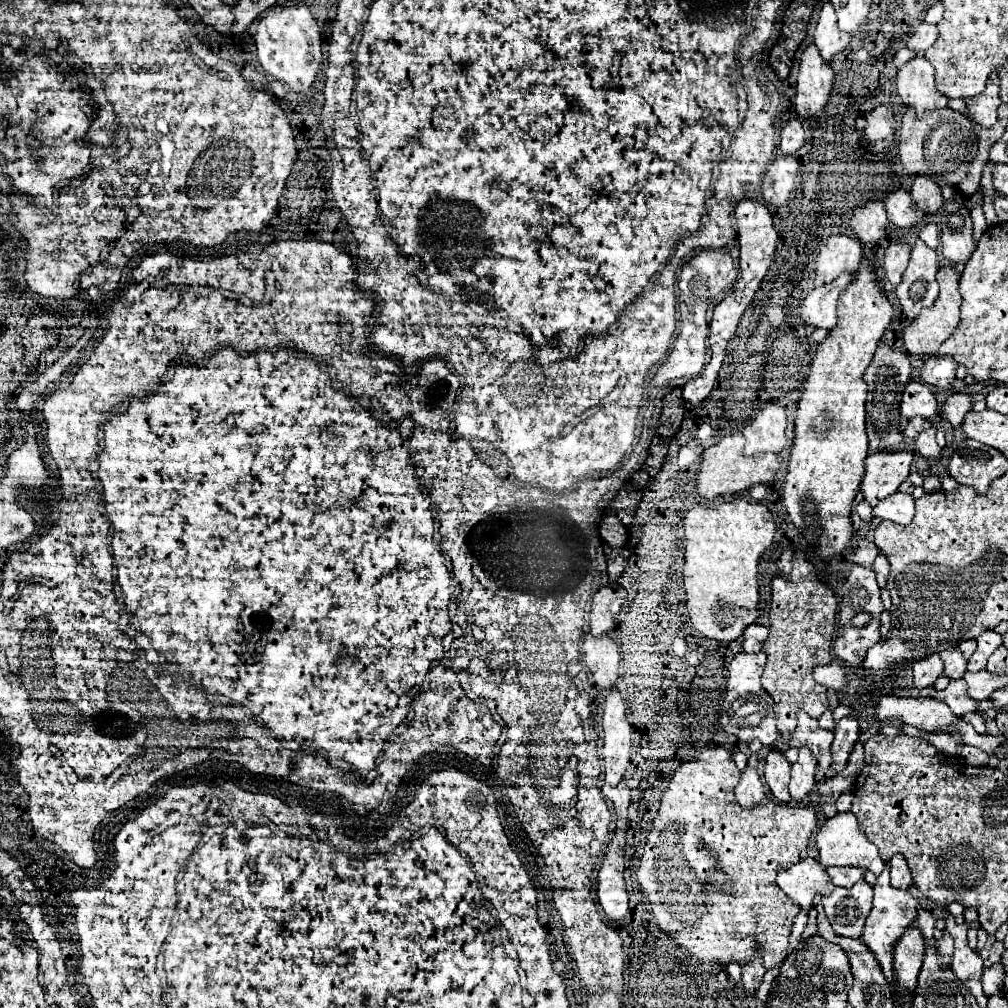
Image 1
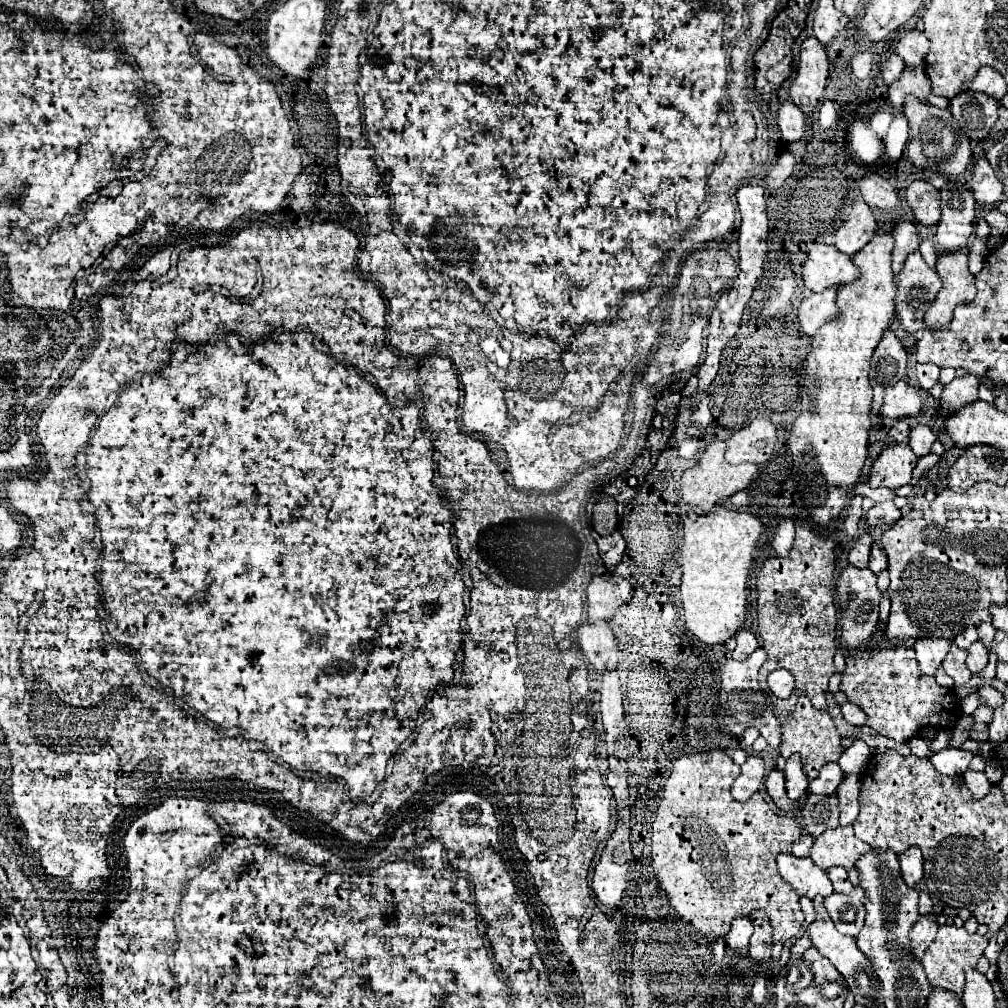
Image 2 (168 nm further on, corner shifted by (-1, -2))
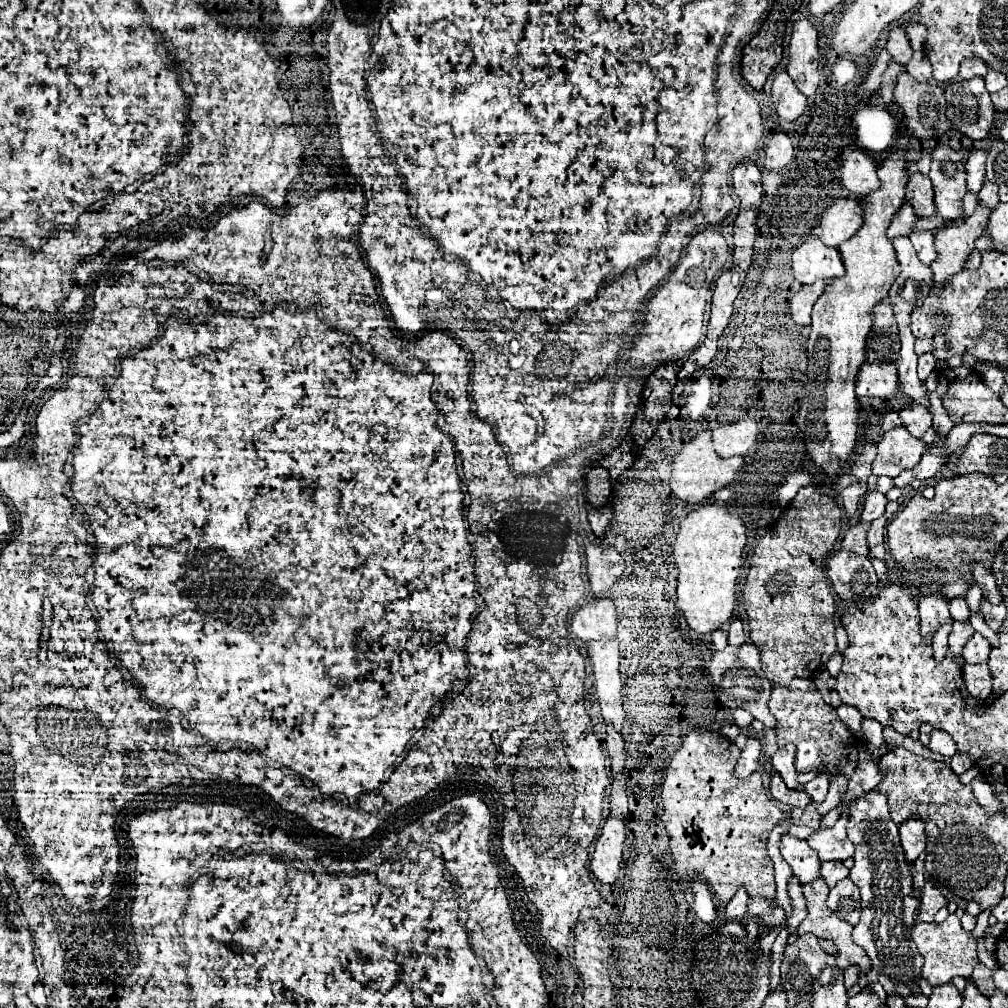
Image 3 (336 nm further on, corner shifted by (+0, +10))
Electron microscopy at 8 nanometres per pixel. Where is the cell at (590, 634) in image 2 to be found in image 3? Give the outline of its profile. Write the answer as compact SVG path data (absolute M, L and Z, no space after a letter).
M595 599L571 617L573 631L585 643L599 637L617 637L617 623L617 607L609 599Z

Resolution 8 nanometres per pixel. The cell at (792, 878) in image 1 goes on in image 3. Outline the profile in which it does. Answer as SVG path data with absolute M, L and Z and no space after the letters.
M785 833L781 837L781 855L791 865L793 875L797 875L801 883L807 883L819 877L821 861L817 859L817 853L807 845L807 841Z

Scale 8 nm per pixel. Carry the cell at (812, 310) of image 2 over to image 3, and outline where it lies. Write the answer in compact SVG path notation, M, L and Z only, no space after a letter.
M815 281L813 285L799 285L793 283L787 289L787 315L791 317L791 321L795 321L795 325L809 325L811 323L811 309L813 303L819 299L819 295L825 289L825 281Z

